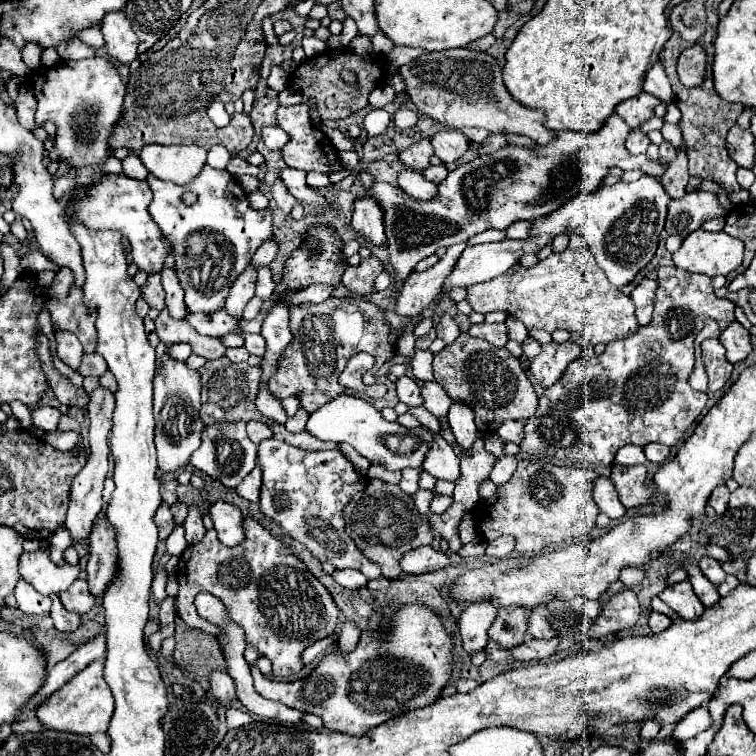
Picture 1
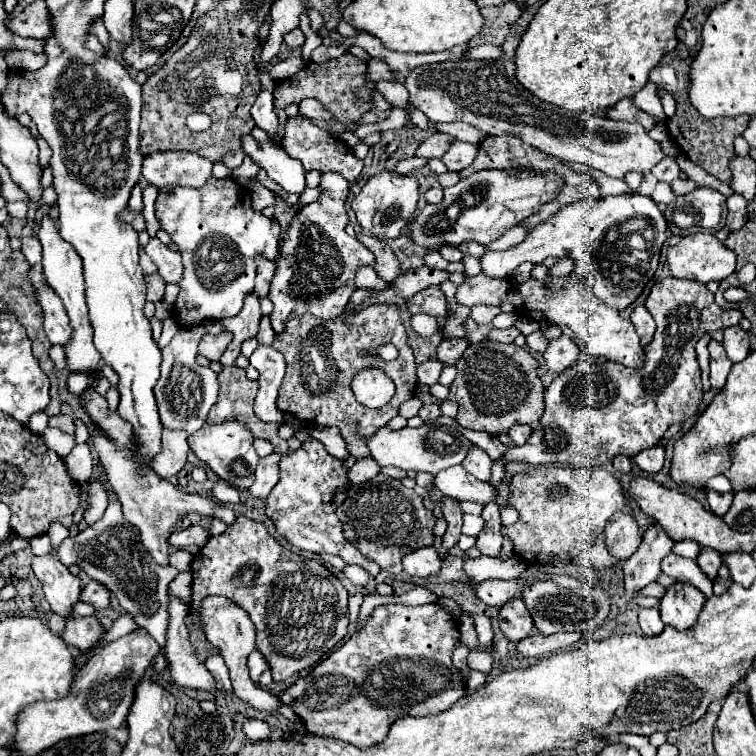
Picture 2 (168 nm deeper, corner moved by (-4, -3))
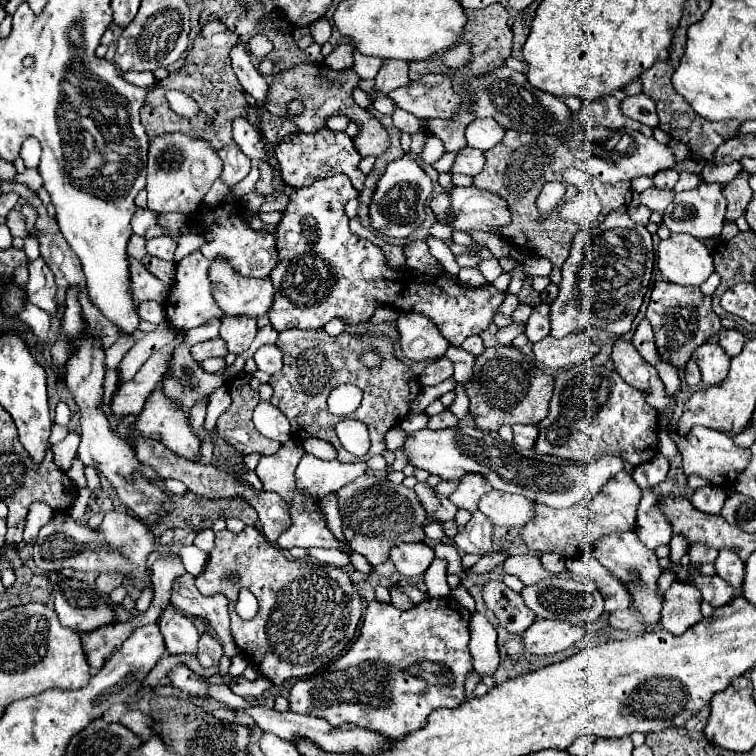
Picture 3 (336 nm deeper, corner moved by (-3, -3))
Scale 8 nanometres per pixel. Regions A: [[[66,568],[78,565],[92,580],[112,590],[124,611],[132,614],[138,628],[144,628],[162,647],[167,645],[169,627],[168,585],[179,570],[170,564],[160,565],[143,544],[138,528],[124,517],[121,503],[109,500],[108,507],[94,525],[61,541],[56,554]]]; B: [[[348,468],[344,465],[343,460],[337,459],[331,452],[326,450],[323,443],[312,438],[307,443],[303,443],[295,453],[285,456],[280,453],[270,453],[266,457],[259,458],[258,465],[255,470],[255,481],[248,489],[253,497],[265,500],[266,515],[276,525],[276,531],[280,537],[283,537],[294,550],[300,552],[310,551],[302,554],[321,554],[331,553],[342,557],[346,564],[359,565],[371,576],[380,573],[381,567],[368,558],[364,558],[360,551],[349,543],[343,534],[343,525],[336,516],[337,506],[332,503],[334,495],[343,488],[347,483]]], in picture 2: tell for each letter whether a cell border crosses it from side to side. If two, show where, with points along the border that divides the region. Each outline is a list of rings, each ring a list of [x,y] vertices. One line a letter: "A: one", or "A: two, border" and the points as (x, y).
A: one
B: two, border (284, 455), (278, 464), (278, 481), (265, 500)

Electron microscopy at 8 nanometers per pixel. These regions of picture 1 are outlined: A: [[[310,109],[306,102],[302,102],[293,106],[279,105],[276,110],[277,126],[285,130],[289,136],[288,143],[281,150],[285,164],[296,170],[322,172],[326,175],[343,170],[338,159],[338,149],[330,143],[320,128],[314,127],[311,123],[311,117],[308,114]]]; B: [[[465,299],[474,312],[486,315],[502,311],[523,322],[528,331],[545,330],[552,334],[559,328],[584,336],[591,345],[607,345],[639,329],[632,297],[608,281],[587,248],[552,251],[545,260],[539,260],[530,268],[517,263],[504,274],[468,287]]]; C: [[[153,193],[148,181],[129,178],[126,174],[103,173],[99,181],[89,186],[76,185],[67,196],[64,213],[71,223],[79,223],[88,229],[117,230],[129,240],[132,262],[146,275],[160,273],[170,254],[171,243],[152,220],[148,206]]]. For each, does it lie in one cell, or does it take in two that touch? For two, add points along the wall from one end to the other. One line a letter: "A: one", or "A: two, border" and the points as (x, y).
A: one
B: one
C: one

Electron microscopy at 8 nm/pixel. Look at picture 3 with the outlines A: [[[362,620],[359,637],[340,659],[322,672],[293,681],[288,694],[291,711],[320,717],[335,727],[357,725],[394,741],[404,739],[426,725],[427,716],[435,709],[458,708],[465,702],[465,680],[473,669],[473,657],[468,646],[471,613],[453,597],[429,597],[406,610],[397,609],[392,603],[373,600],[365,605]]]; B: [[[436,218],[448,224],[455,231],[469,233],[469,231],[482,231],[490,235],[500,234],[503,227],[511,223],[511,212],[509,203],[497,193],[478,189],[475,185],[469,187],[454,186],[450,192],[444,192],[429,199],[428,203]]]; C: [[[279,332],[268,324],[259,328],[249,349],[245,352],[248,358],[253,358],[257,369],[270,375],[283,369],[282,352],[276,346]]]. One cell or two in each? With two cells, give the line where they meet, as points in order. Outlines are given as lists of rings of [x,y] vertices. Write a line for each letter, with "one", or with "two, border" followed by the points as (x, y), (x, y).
A: one
B: two, border (450, 192), (450, 204), (446, 221)
C: two, border (275, 345), (263, 344), (252, 356)

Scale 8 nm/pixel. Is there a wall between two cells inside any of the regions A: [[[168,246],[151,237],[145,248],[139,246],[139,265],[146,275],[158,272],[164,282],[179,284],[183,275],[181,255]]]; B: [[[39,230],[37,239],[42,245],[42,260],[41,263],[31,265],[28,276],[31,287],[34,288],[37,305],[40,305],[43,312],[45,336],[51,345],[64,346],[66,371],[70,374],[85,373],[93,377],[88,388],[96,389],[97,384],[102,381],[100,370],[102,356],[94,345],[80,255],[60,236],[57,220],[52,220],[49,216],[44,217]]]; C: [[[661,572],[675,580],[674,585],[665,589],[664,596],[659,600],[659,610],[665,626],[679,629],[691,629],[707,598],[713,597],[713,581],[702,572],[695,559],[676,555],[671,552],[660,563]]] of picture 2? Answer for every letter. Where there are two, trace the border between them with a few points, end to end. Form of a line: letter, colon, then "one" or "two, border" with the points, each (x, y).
A: two, border (145, 248), (145, 252), (154, 263), (157, 271)
B: two, border (41, 263), (43, 276), (61, 300), (68, 317), (71, 334), (64, 345)
C: two, border (675, 582), (689, 582), (706, 598)

